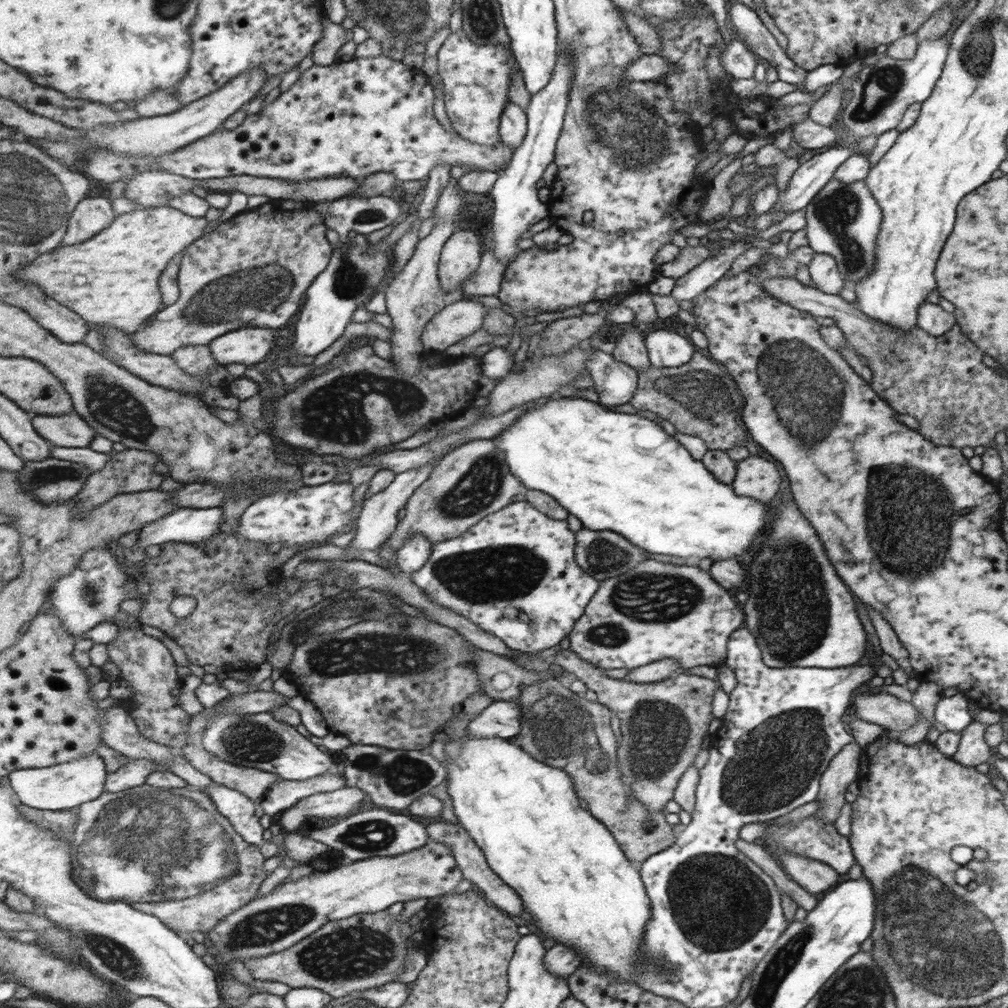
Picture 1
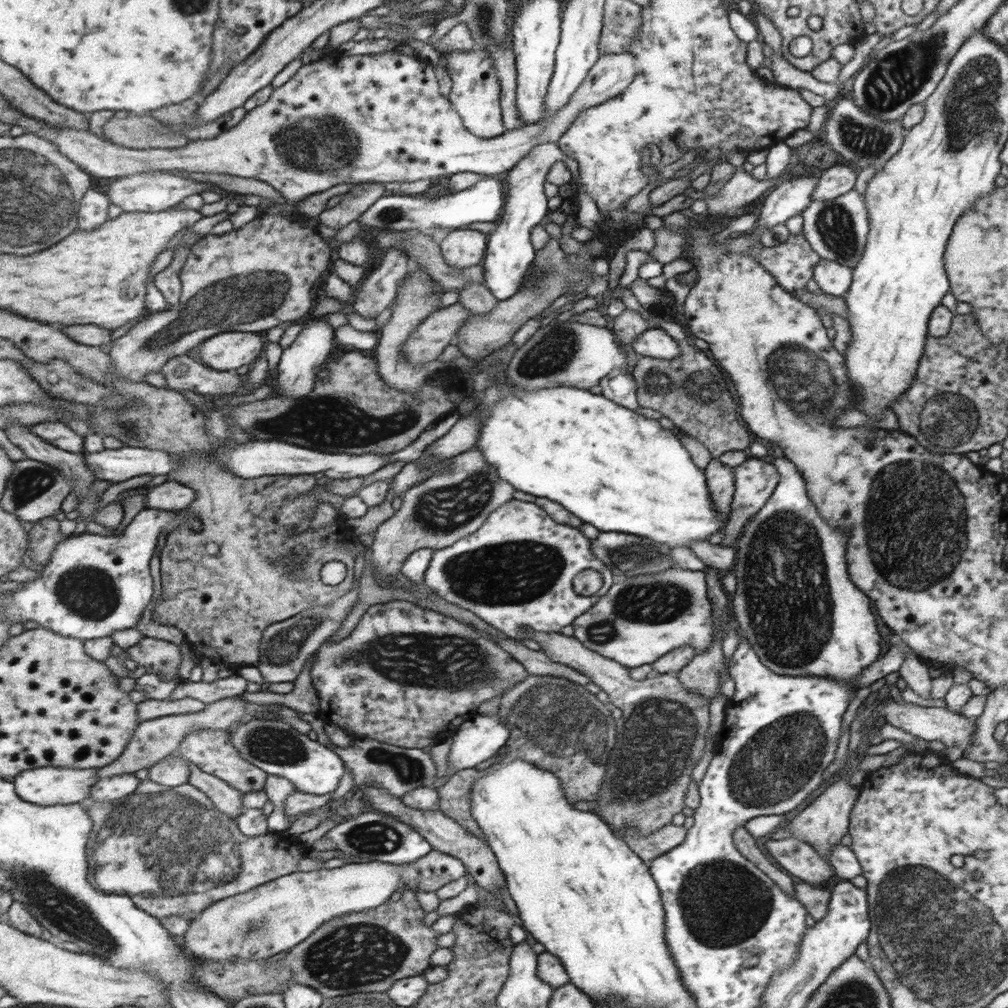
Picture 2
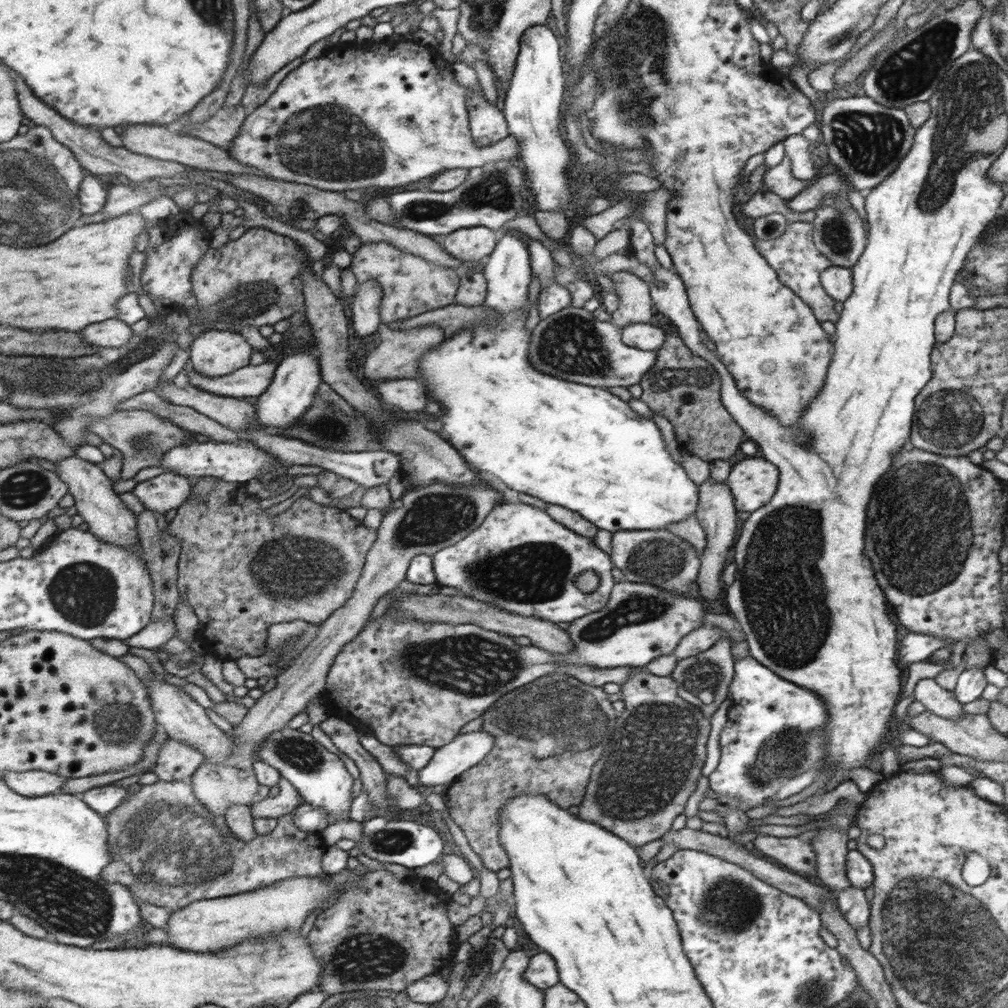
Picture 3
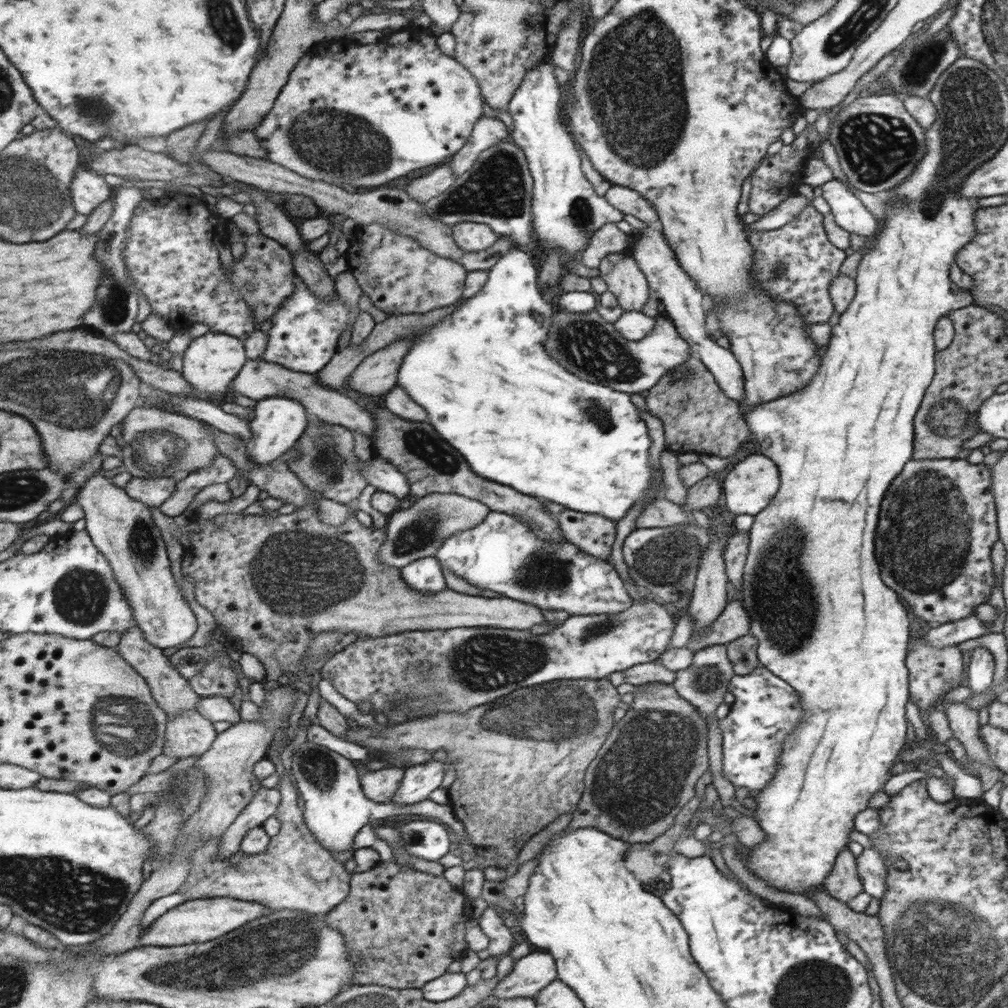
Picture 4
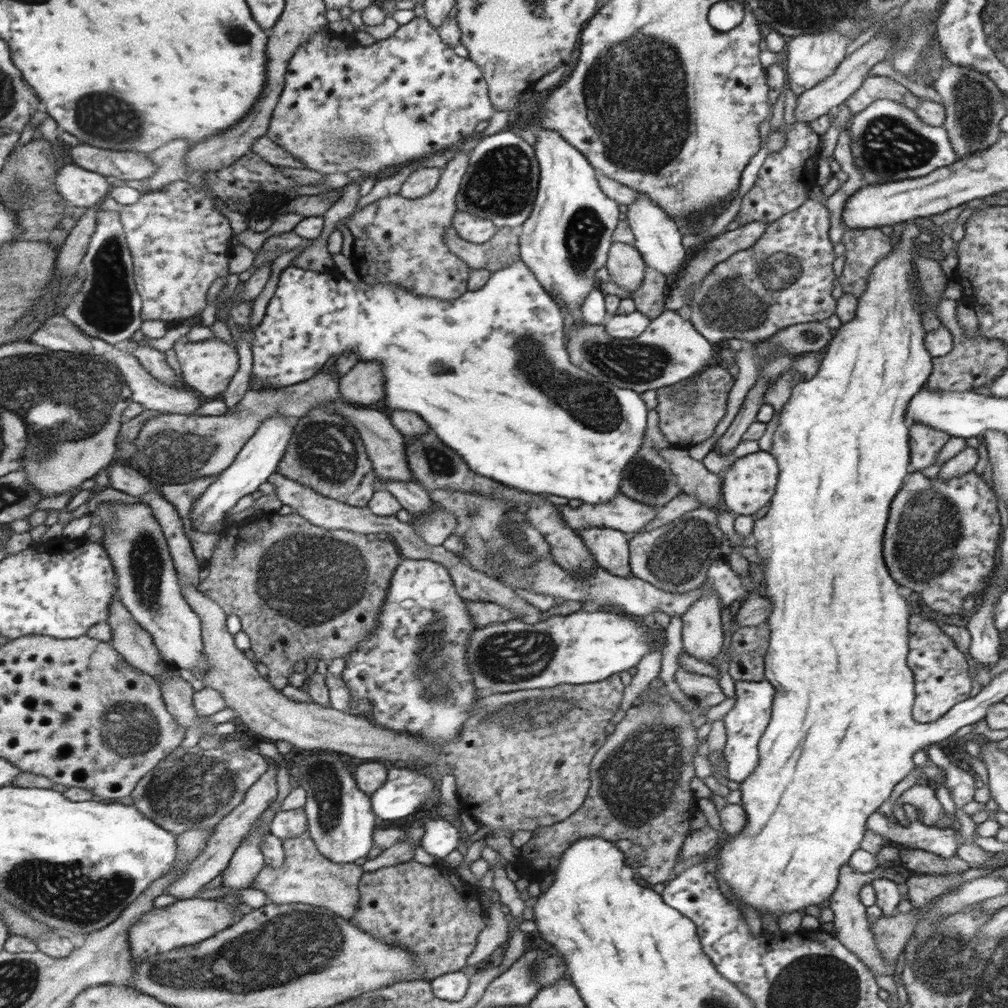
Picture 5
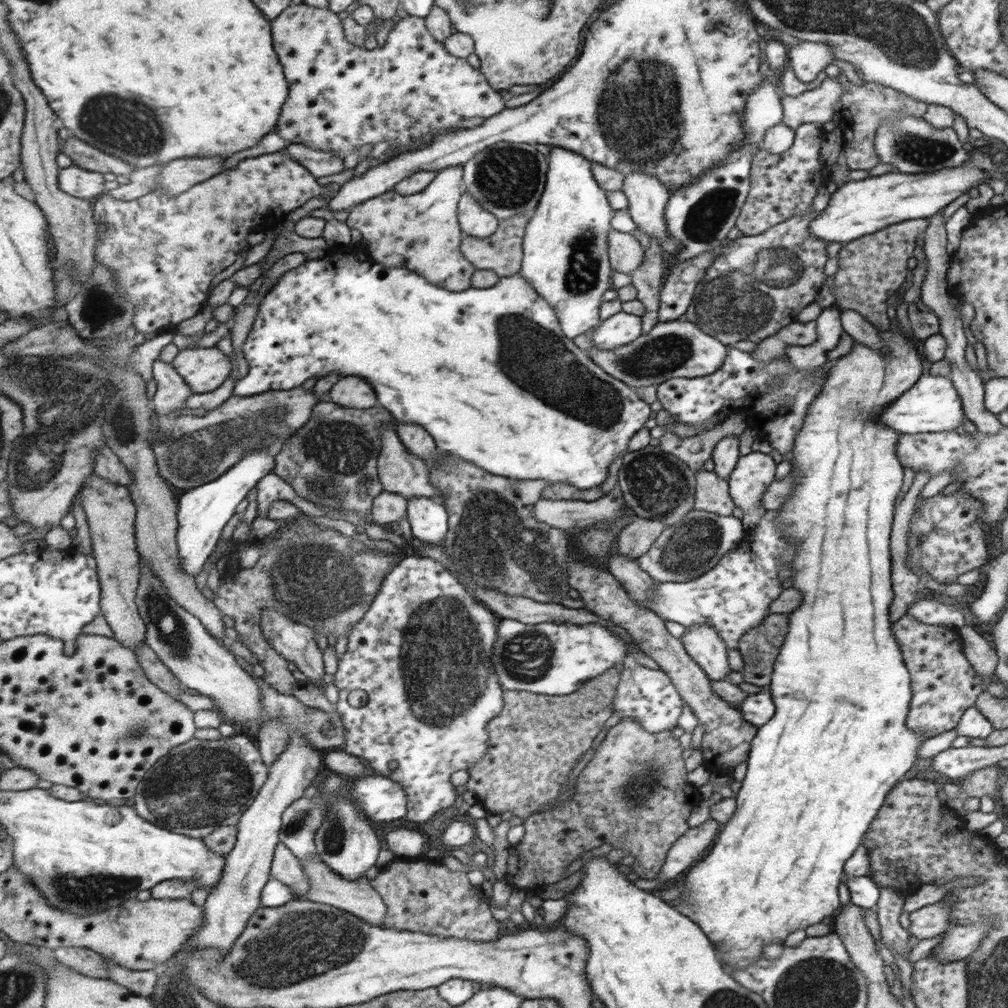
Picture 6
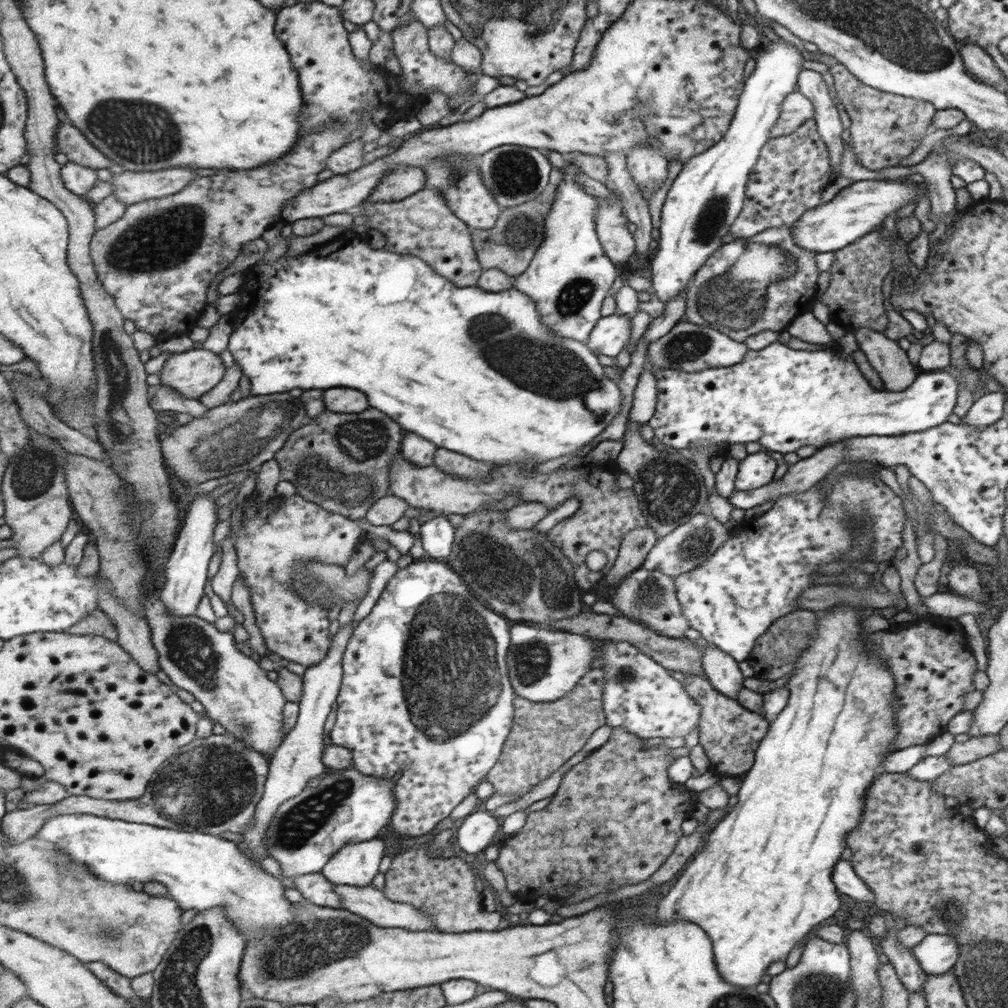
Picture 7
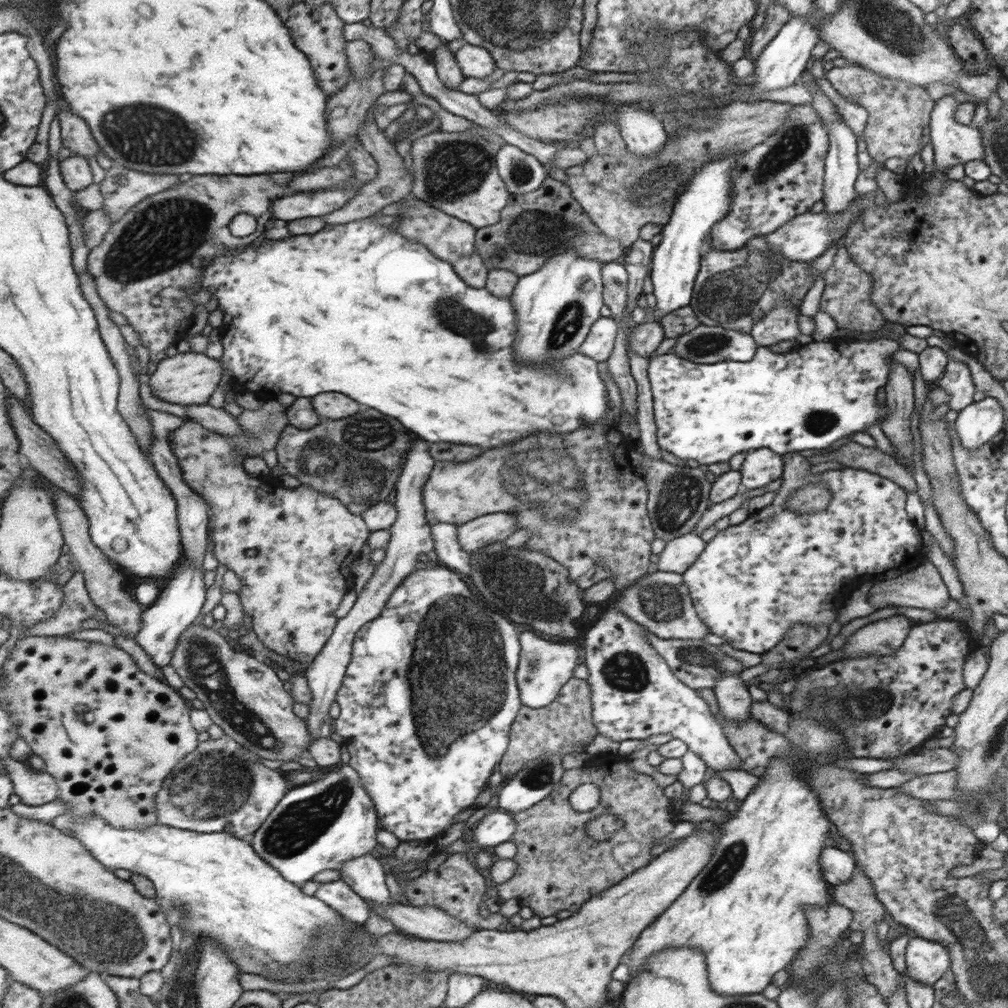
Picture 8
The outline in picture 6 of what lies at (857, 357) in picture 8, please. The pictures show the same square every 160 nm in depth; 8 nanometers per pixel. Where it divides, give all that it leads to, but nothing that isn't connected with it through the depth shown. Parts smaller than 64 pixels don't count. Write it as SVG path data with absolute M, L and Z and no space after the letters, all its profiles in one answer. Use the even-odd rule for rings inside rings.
M727 346L727 356L715 373L695 378L669 378L656 385L656 400L661 404L661 411L671 415L673 422L670 428L650 425L649 436L659 438L665 432L672 432L671 428L675 428L677 424L685 423L689 427L700 429L709 421L715 420L717 415L727 418L731 414L743 414L749 426L761 429L760 438L785 456L792 449L796 434L803 425L812 402L816 400L816 394L820 393L827 381L829 370L819 376L813 375L821 367L795 370L785 354L773 361L760 362L747 352ZM928 374L920 377L911 389L905 391L895 401L890 402L878 415L878 422L896 430L899 434L921 434L925 432L945 432L962 425L963 404L959 392L947 376Z

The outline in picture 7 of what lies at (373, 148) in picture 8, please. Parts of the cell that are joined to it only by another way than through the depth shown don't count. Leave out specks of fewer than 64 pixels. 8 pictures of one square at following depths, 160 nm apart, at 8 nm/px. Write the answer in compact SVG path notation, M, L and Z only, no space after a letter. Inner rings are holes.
M397 165L393 171L385 174L379 186L361 206L377 204L377 202L396 202L422 190L426 175L418 167Z

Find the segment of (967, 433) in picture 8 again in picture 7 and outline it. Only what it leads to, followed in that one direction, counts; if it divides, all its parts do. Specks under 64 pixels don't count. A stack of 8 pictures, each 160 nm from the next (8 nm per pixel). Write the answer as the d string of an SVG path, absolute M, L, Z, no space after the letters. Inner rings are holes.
M1001 392L983 393L978 396L967 415L961 421L969 426L983 428L993 421L999 420L1003 414L1004 394Z

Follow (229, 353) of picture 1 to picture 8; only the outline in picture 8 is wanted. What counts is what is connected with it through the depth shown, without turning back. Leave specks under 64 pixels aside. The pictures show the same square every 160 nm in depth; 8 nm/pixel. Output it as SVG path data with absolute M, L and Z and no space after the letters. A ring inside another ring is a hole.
M188 351L163 359L150 372L148 384L153 395L161 401L182 406L209 404L209 399L224 379L225 370L221 361L207 353Z

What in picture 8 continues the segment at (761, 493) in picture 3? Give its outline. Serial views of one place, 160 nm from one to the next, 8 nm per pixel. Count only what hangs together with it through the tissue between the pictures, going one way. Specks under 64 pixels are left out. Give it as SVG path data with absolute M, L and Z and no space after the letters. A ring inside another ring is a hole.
M765 448L747 451L738 471L742 490L761 488L781 474L781 458Z

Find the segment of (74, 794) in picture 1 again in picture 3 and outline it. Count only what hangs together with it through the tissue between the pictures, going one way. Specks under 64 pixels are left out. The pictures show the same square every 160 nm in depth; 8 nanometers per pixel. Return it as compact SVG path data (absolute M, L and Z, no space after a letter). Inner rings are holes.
M7 771L3 779L14 791L25 796L47 796L61 793L67 777L47 771Z

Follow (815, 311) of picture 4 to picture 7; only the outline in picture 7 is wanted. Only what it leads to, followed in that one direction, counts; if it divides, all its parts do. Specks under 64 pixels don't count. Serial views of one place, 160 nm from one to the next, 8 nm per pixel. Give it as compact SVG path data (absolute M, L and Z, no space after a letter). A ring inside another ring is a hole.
M791 226L765 228L748 239L735 238L733 242L720 246L708 261L699 269L691 279L691 284L686 289L686 307L683 319L687 322L698 324L705 328L713 328L721 334L737 342L744 340L762 330L781 331L792 319L808 308L815 297L816 279L820 271L815 265L815 254L799 248L790 235ZM747 243L760 243L767 247L765 255L760 259L758 247L747 250Z

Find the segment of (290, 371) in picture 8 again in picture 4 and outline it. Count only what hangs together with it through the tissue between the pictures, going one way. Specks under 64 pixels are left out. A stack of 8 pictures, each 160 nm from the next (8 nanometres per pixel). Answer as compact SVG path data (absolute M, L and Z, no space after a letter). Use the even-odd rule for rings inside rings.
M520 247L513 248L508 250L486 274L488 277L483 288L472 297L463 298L462 303L449 316L432 326L426 326L426 328L410 332L410 334L399 338L413 341L408 353L404 356L403 364L400 365L396 384L409 394L409 398L412 398L417 406L421 406L425 410L430 418L430 425L436 429L437 434L448 443L453 442L451 445L457 446L457 450L461 450L460 454L468 466L483 478L513 487L513 490L520 491L521 494L560 503L569 510L585 514L600 514L611 522L623 518L625 512L631 508L631 504L635 506L637 502L642 502L647 505L659 499L661 492L664 492L662 484L657 485L654 488L656 490L654 495L648 498L647 488L650 488L649 482L651 482L651 468L649 468L649 456L647 456L648 430L645 430L641 416L637 416L635 406L629 402L629 396L608 386L601 386L577 378L577 375L569 374L569 371L565 370L563 366L557 366L549 358L551 355L545 349L545 342L548 338L547 332L552 326L551 312L553 310L551 310L551 304L545 304L537 292L537 286L535 286L537 270L531 264L531 258L525 252L521 252ZM296 277L295 284L296 291L293 296L284 302L281 310L272 318L273 325L267 331L268 349L263 360L283 365L292 371L317 374L338 352L339 339L353 325L360 311L358 309L352 312L350 306L346 306L340 298L338 291L334 294L332 302L326 302L312 291L312 287L304 282L304 278Z

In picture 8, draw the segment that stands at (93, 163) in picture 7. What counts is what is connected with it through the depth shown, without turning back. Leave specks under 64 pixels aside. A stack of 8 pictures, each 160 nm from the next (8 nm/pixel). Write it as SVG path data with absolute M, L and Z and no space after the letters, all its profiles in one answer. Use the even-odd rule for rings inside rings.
M59 111L62 129L63 147L75 152L76 156L87 159L99 154L99 144L96 142L91 128L84 118L76 116L72 111Z

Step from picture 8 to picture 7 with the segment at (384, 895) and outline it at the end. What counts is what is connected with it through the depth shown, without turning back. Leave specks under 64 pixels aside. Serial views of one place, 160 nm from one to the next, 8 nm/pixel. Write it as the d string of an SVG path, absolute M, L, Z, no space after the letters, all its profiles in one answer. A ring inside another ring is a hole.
M371 839L345 845L325 865L322 873L334 884L361 887L371 884L383 856L383 841Z

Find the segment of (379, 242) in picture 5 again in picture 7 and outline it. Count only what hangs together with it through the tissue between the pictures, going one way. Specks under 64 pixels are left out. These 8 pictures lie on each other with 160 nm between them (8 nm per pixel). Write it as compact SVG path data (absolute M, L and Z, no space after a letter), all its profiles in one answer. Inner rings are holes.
M423 188L396 202L377 202L377 204L369 204L369 206L365 204L365 206L356 208L354 213L368 218L364 227L369 226L383 234L385 250L396 251L397 254L416 255L417 258L424 260L425 264L433 268L433 272L436 272L437 275L459 287L476 286L476 282L483 273L483 268L476 258L471 230L466 223L461 222L461 219L452 213L452 209L441 198L441 194L433 188Z

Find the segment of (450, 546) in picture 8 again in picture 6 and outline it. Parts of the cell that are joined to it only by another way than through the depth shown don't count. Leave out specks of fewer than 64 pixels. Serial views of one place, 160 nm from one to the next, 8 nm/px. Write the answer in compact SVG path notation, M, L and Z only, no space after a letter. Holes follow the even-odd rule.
M413 497L406 501L405 516L413 538L428 545L441 544L448 529L448 514L442 503L425 497Z

